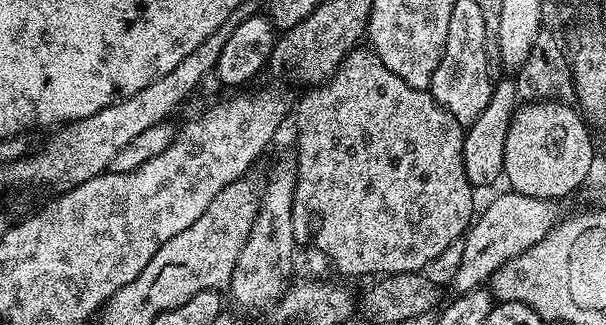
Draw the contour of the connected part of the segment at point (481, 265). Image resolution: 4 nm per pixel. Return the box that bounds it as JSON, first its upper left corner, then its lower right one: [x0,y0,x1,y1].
[450,190,561,295]

